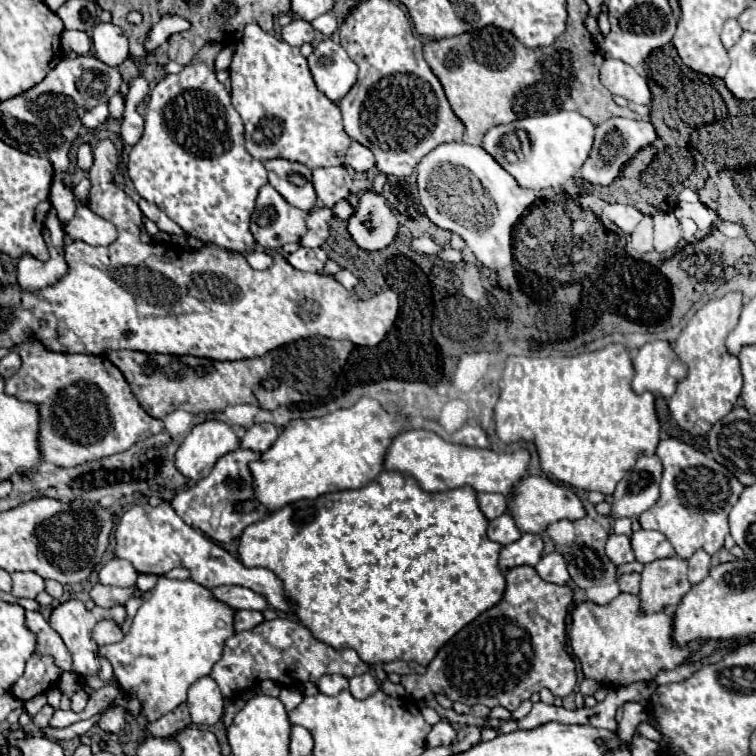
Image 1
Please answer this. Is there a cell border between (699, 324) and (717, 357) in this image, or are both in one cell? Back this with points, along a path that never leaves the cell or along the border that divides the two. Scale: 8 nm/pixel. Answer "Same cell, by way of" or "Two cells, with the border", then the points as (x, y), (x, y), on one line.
Same cell, by way of (710, 347)

